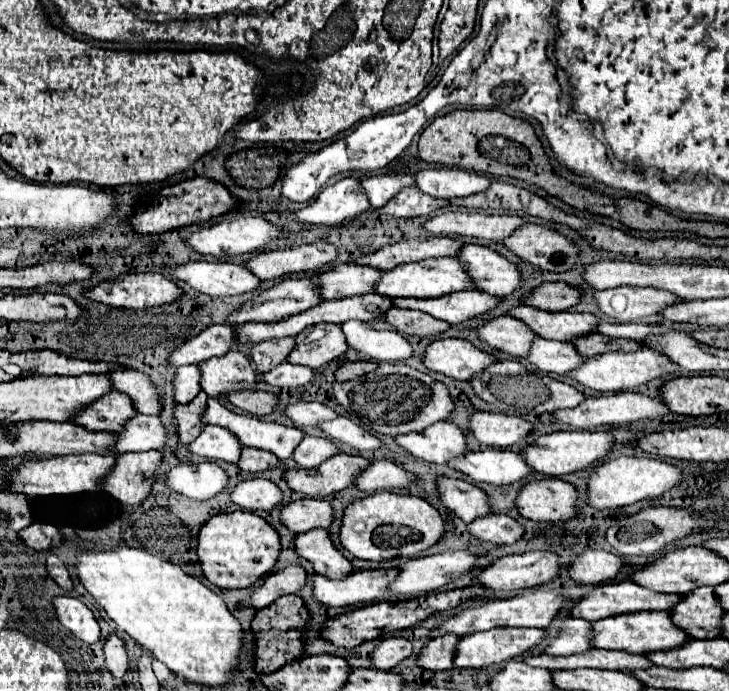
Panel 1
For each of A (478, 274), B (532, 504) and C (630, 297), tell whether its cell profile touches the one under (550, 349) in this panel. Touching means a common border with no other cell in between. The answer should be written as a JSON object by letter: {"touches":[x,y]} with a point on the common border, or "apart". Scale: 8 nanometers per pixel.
{"A":"apart","B":"apart","C":"apart"}

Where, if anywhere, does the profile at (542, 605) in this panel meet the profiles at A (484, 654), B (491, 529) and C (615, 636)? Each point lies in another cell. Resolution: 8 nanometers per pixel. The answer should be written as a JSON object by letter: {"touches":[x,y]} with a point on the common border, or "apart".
{"A":{"touches":[503,626]},"B":"apart","C":"apart"}

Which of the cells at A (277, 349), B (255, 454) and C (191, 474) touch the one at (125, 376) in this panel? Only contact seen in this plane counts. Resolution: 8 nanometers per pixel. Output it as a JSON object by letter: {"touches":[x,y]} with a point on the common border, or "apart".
{"A":"apart","B":"apart","C":"apart"}

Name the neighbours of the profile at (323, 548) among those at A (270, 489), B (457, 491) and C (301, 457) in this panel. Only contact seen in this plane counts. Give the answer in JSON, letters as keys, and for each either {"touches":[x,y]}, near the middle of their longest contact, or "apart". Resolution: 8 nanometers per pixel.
{"A":"apart","B":"apart","C":"apart"}

